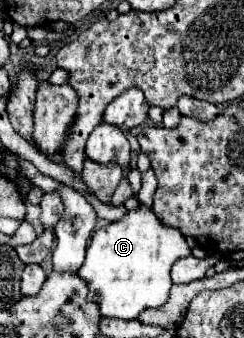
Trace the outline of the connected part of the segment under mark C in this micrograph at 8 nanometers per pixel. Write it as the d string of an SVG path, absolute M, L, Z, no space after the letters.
M139 206L139 210L131 210L119 222L111 222L99 230L95 230L91 244L87 246L87 256L83 266L79 268L81 280L89 286L91 300L99 306L101 318L121 318L121 320L135 320L147 308L161 308L169 300L171 290L171 266L191 254L185 238L167 226L161 226L161 220L151 212L147 206Z

